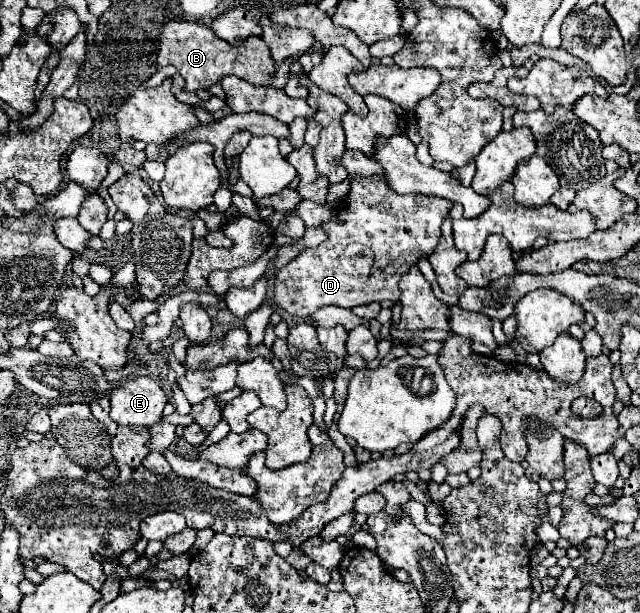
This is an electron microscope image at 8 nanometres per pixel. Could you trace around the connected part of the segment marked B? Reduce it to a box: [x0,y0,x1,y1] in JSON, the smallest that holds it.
[158,22,276,92]

